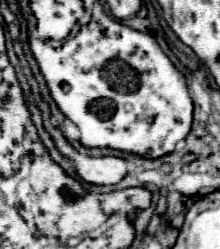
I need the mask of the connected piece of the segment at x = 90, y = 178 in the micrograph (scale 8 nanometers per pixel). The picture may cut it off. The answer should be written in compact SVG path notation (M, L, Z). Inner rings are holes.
M48 128L52 134L52 140L56 144L56 148L60 150L62 156L70 158L74 162L76 174L86 182L86 184L98 184L98 186L110 186L110 184L118 184L126 172L126 160L118 158L118 156L102 156L102 158L90 158L90 156L82 156L78 154L68 142L66 138L56 130L56 128Z

